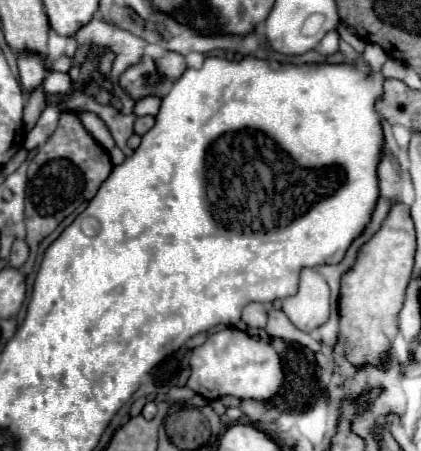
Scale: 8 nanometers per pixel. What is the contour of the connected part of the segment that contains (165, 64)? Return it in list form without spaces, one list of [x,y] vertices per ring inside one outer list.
[[[166,53],[156,61],[156,69],[164,81],[174,83],[186,71],[186,59],[180,53]]]

